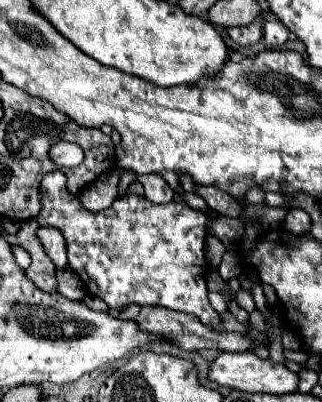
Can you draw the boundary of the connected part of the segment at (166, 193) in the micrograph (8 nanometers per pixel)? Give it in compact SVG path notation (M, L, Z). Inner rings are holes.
M140 175L138 181L144 185L146 193L144 197L152 203L170 203L174 201L174 191L168 187L168 183L160 175Z

